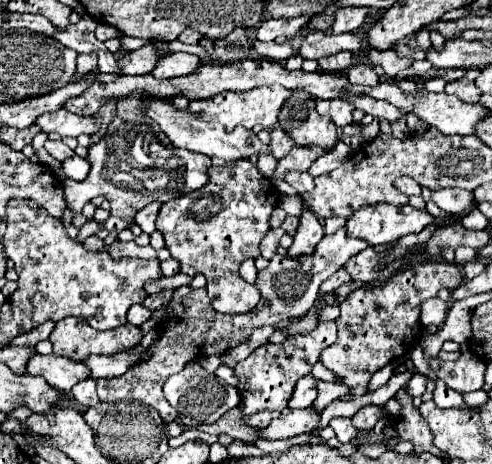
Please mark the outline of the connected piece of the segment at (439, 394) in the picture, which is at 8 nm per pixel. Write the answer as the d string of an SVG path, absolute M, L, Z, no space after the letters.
M442 380L436 382L436 390L434 390L434 402L442 408L466 408L462 396L450 388L446 388L446 384L442 384Z

